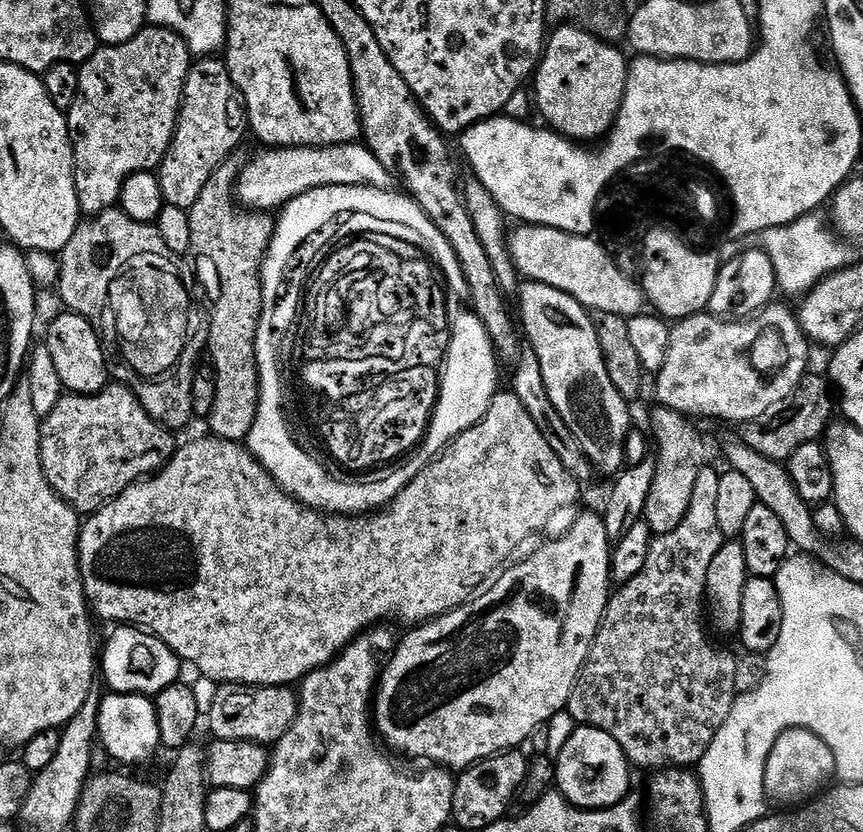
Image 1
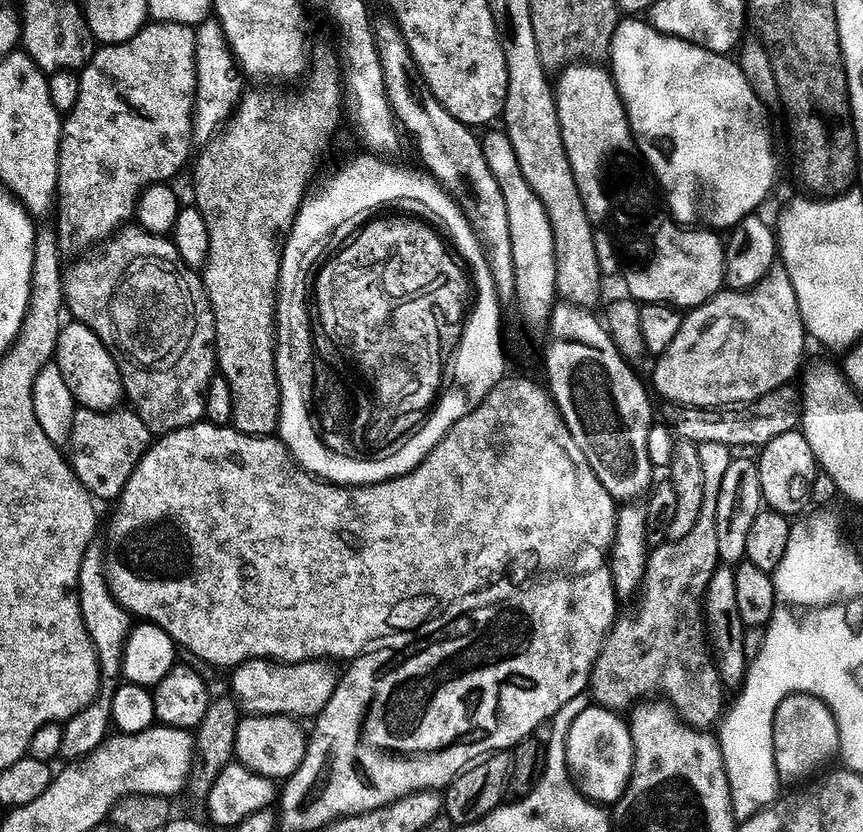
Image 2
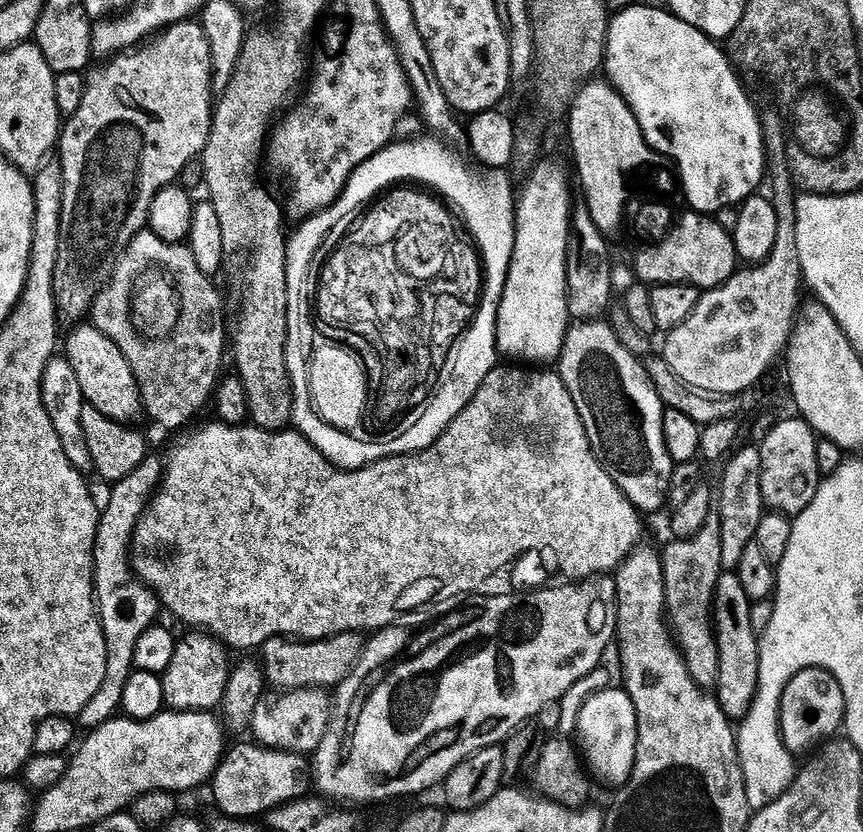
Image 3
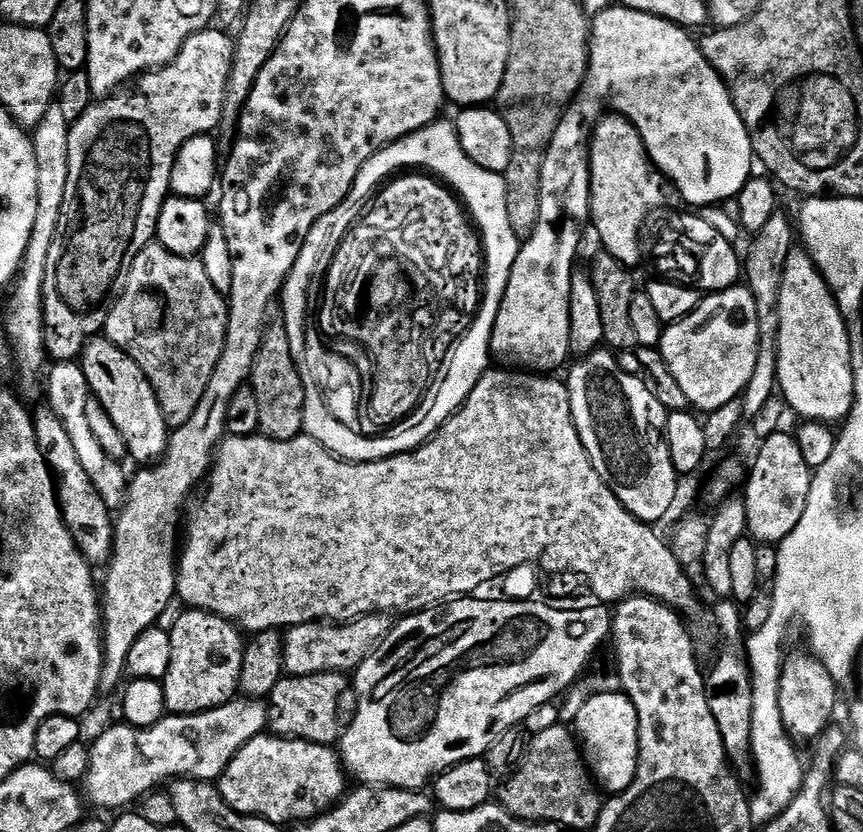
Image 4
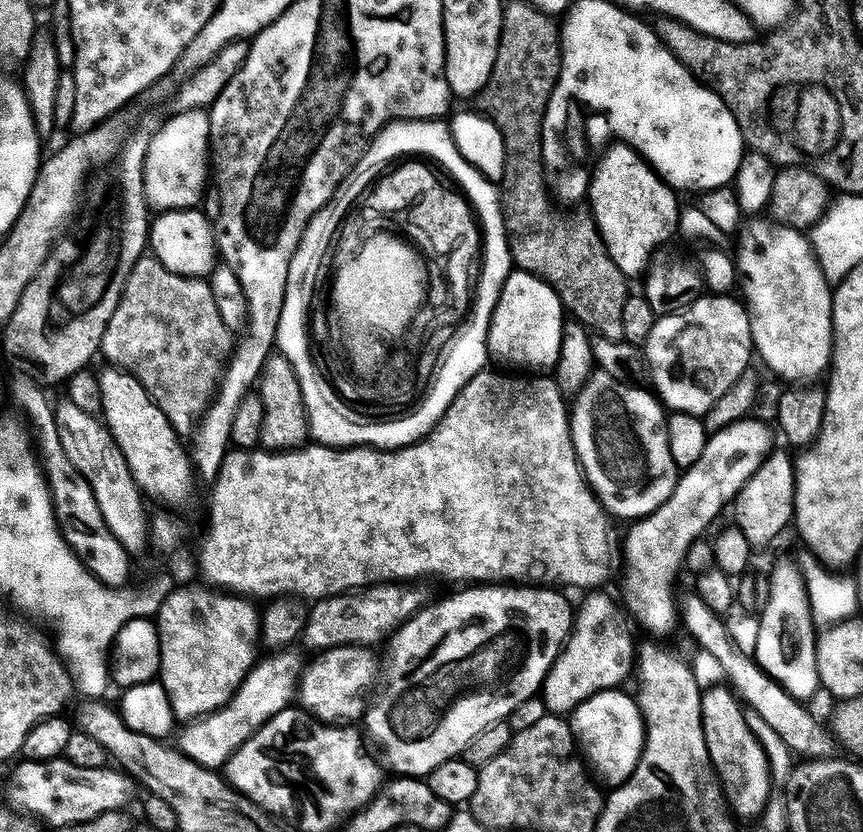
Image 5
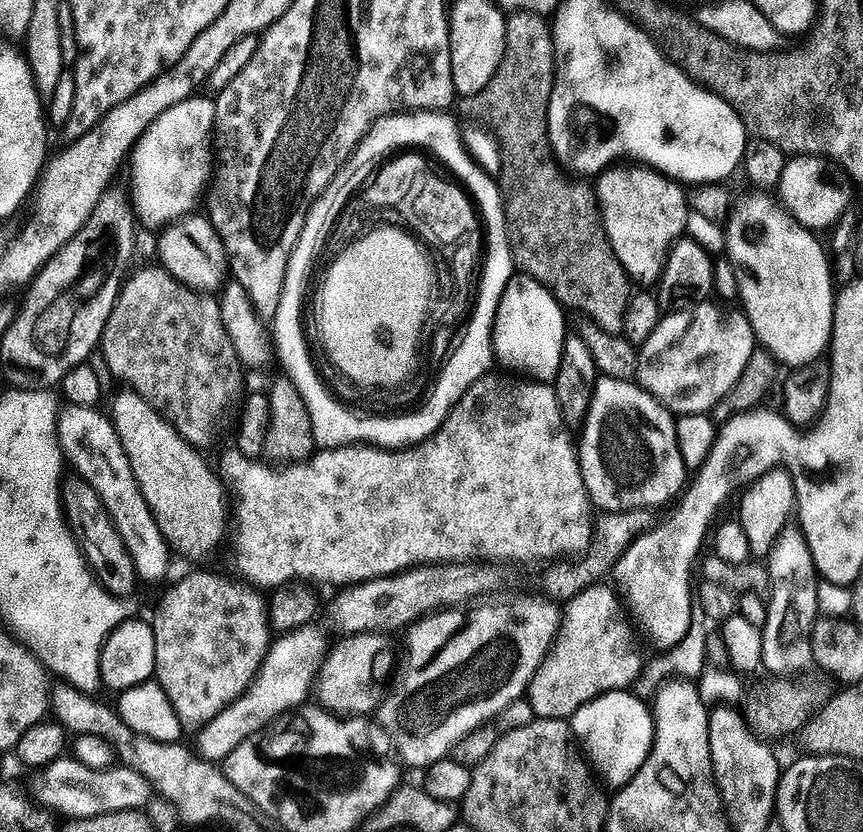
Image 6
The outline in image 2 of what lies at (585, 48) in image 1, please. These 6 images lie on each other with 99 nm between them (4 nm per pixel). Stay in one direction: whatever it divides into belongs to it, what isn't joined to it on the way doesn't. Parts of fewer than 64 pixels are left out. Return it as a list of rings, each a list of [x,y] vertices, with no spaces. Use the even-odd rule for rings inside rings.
[[[573,62],[559,73],[560,81],[554,84],[556,93],[556,113],[558,122],[562,126],[562,142],[566,146],[568,161],[572,167],[572,173],[576,179],[576,185],[580,192],[580,198],[584,203],[584,209],[588,211],[593,225],[599,226],[604,222],[607,212],[603,192],[600,192],[599,169],[603,155],[609,154],[612,149],[620,148],[628,140],[629,127],[627,126],[628,112],[620,97],[620,90],[616,87],[611,71],[607,67],[596,62]]]

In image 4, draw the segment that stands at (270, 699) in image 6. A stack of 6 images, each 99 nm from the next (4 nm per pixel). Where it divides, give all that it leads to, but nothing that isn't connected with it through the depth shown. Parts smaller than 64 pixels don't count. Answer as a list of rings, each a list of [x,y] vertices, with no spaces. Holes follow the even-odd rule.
[[[233,698],[209,712],[193,712],[190,716],[166,714],[148,728],[113,723],[90,744],[88,766],[82,776],[87,803],[124,810],[127,804],[135,805],[157,786],[175,778],[219,781],[234,754],[261,735],[269,720],[270,708],[263,699]]]

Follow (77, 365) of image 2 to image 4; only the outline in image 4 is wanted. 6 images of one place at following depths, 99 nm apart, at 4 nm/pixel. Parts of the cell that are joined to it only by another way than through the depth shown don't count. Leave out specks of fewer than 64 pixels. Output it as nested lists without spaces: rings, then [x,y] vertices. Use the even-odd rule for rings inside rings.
[[[93,338],[82,353],[82,369],[89,382],[91,395],[121,432],[126,452],[128,448],[129,454],[144,466],[159,461],[168,451],[170,425],[146,374],[134,362],[134,358],[127,356],[107,338]]]

